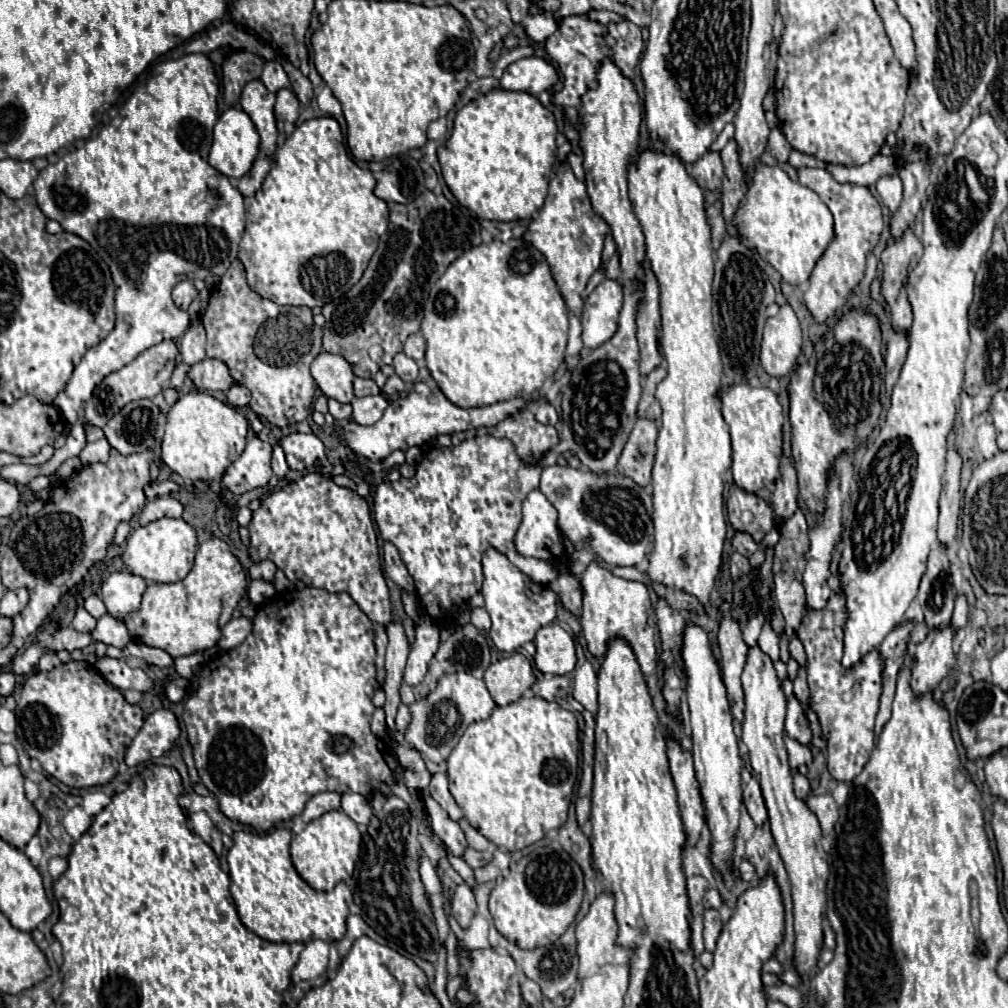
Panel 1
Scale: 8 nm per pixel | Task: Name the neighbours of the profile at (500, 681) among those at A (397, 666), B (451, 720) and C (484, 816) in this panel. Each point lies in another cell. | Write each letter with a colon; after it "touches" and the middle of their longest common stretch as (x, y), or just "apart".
A: apart
B: touches (489, 692)
C: touches (512, 701)

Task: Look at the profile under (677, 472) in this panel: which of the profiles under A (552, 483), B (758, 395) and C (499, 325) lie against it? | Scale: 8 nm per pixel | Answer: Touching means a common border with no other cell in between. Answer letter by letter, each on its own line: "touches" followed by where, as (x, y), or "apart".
A: touches (653, 527)
B: touches (729, 429)
C: apart

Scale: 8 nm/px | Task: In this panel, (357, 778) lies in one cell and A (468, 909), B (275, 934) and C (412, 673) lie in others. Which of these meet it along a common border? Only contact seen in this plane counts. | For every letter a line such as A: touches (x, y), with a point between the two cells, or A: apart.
A: touches (468, 886)
B: touches (267, 830)
C: apart

